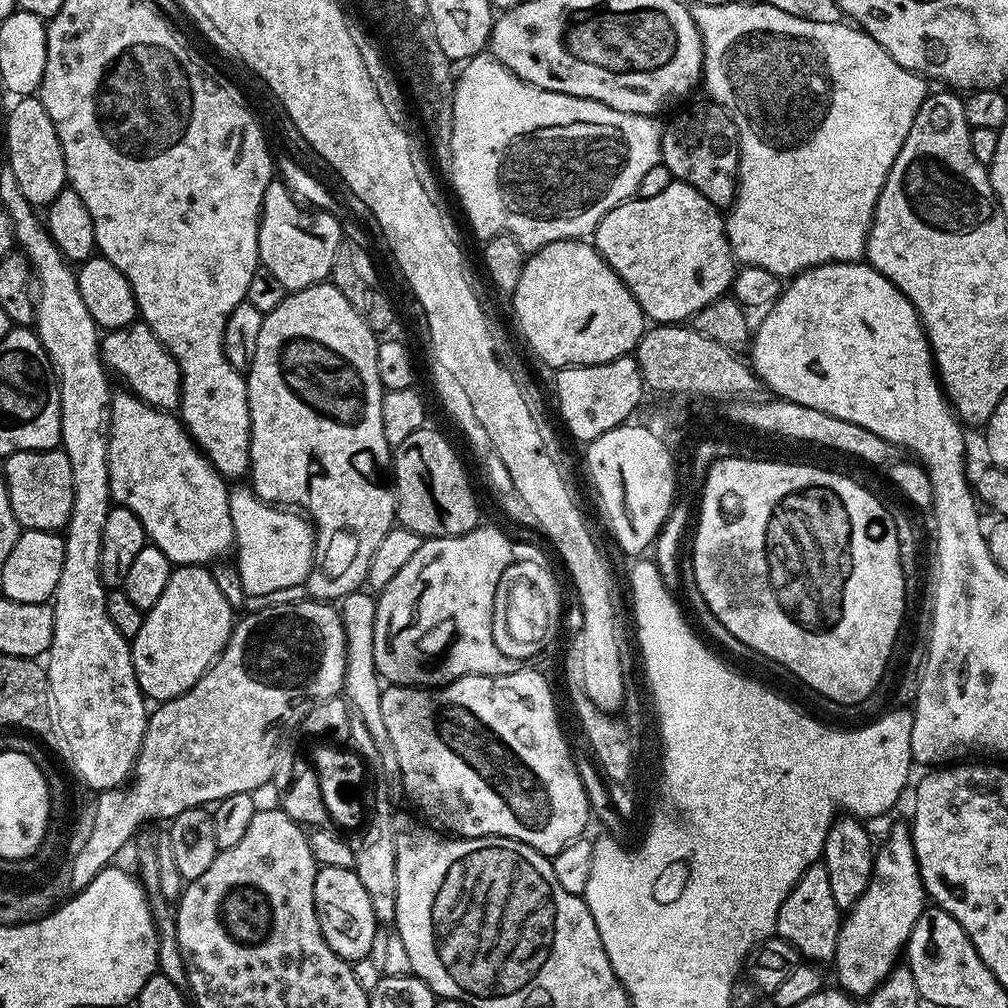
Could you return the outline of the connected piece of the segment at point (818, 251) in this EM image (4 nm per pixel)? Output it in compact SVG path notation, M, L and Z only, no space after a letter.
M700 2L693 3L691 9L704 47L702 72L705 77L712 76L711 99L726 109L740 139L740 179L736 199L726 212L728 244L732 247L733 257L741 265L762 266L762 270L770 270L770 274L781 278L797 276L799 272L816 268L820 264L859 261L868 247L868 231L872 228L872 215L876 209L878 194L882 194L886 174L890 174L890 166L894 166L894 158L898 158L898 150L902 150L902 142L906 142L906 134L910 134L910 126L914 126L914 118L925 96L929 95L930 88L927 88L929 85L925 77L907 72L905 68L898 66L898 62L894 62L894 58L890 58L890 54L886 54L886 50L882 50L882 46L878 46L878 42L874 42L874 38L870 38L863 28L848 22L810 22L775 9L767 2L721 2L718 6Z

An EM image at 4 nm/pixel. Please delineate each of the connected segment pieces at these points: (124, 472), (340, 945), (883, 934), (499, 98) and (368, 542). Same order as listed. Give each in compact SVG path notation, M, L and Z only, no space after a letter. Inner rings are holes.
M127 390L112 397L112 419L108 425L108 465L113 505L130 510L142 522L144 535L155 548L162 550L174 566L211 565L233 551L236 543L234 522L230 518L229 481L205 458L179 415L152 408Z
M320 868L314 882L314 902L330 950L349 962L365 959L376 944L378 921L374 906L370 906L370 894L358 882L358 874L350 868Z
M907 823L896 824L884 845L877 847L872 862L872 877L858 902L847 909L840 925L836 947L835 983L853 998L867 998L897 967L905 951L914 922L924 913L926 893L920 867L912 845L912 830Z
M481 54L472 57L459 69L458 79L455 81L455 92L452 95L453 122L452 122L452 188L468 215L468 224L480 235L481 241L491 236L513 236L518 246L525 253L531 254L542 246L559 240L578 240L588 238L595 233L598 222L607 212L614 210L625 200L633 199L638 190L638 182L652 169L655 164L661 163L660 133L661 125L651 116L639 116L622 110L614 110L597 100L587 100L577 96L567 96L561 92L551 92L535 88L522 78L518 78L504 64L499 64L496 57L491 54Z
M330 282L315 284L297 292L287 293L281 304L264 313L262 331L258 333L258 350L246 374L250 406L250 487L256 493L257 500L263 500L265 504L291 506L310 517L314 529L314 551L312 569L308 571L306 581L307 595L325 602L339 601L340 597L357 591L367 581L370 558L374 558L374 550L378 550L382 538L386 538L388 531L397 523L396 490L390 479L394 448L386 442L386 430L382 430L382 398L386 390L378 378L377 343L377 333L373 332L370 326L366 326L358 310L354 310L354 306L346 302L342 290L338 290Z

